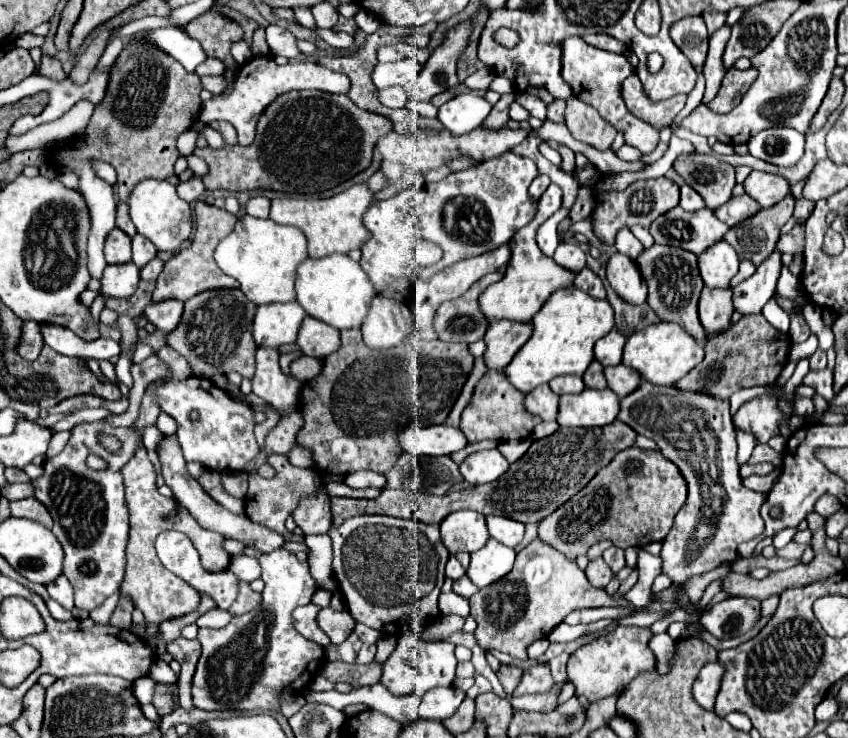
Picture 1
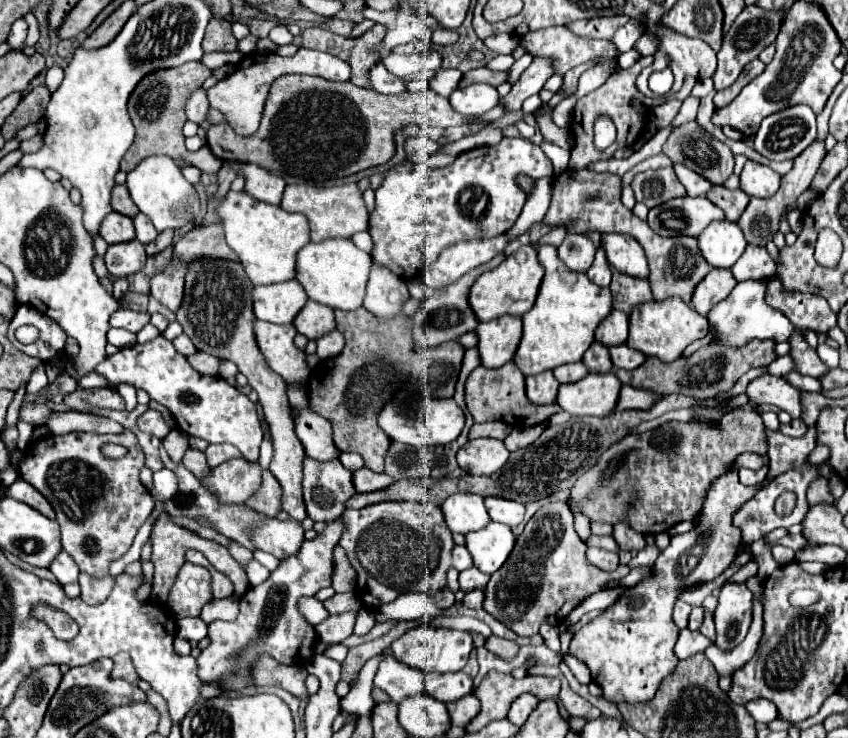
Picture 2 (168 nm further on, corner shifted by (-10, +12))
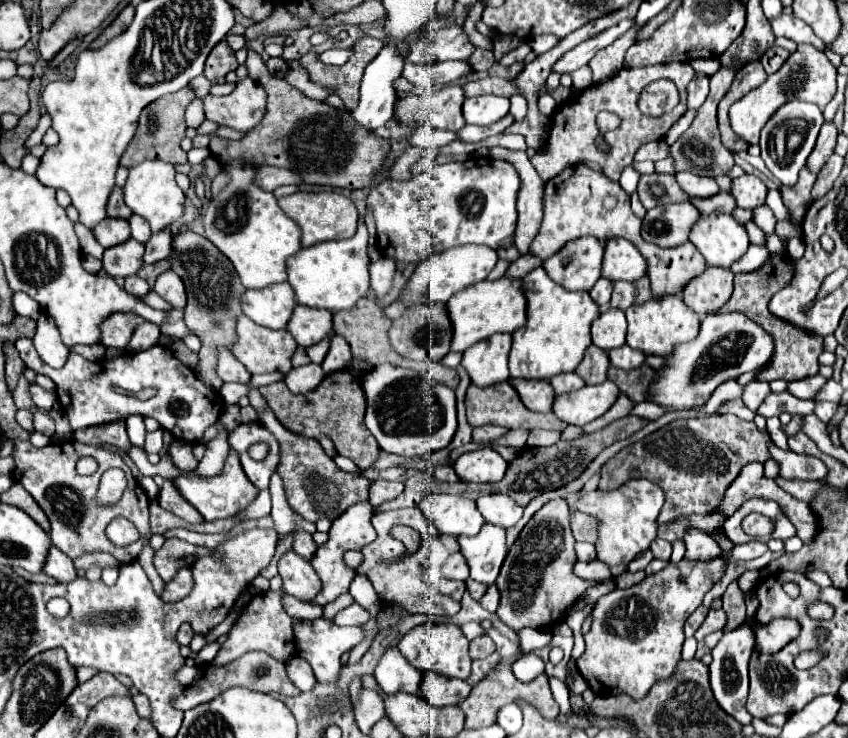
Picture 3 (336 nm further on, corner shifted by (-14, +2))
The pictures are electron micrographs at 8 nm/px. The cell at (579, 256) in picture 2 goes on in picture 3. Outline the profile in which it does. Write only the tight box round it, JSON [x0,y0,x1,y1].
[542,236,602,292]

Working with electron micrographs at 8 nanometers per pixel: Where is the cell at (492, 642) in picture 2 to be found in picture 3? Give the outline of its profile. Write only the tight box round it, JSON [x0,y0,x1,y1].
[470,634,494,660]

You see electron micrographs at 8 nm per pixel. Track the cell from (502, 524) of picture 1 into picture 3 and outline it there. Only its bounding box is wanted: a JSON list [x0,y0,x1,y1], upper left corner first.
[476,494,522,528]

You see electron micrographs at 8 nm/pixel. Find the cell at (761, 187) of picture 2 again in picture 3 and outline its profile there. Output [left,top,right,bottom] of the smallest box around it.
[730,174,768,210]

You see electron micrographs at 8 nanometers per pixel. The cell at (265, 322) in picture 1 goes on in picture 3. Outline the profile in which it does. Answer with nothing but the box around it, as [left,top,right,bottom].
[242,282,294,330]

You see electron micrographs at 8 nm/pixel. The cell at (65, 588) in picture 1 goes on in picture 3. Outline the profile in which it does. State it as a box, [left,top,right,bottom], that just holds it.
[42,544,76,582]

